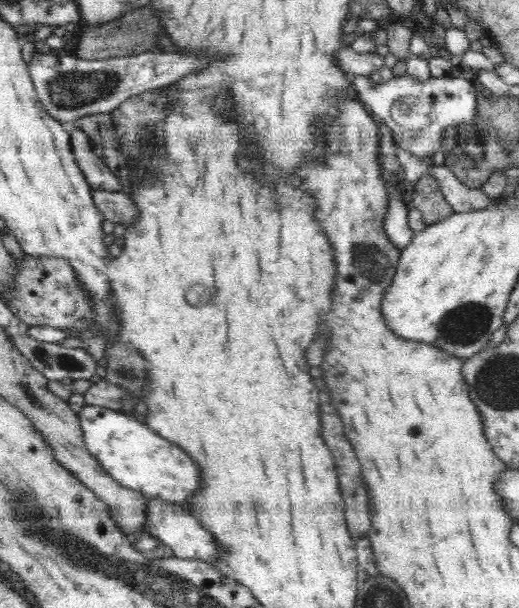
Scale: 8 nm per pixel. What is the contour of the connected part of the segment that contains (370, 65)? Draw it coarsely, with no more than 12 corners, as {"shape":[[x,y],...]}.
{"shape":[[350,46],[336,53],[348,77],[370,76],[384,65],[378,53],[356,53]]}

